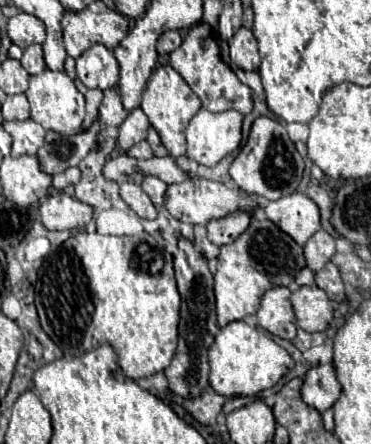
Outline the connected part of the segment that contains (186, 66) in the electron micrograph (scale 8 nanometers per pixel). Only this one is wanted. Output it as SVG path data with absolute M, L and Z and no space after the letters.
M196 24L190 30L194 38L170 54L170 64L196 92L196 96L202 102L202 108L210 112L238 110L240 114L248 114L252 110L252 90L238 80L238 76L230 70L230 66L222 62L218 42L210 36L210 32L212 32L210 24Z

